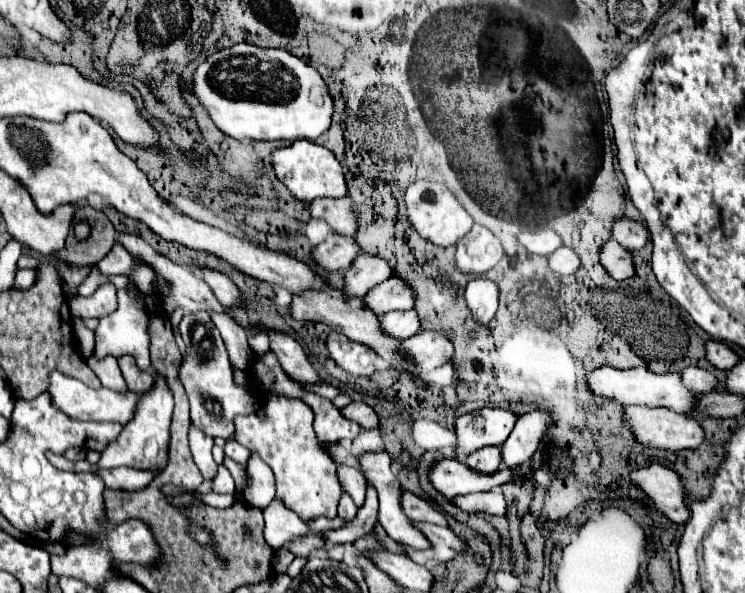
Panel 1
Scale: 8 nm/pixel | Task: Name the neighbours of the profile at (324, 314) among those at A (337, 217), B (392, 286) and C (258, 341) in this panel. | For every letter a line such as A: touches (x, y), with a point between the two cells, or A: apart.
A: apart
B: touches (367, 310)
C: apart

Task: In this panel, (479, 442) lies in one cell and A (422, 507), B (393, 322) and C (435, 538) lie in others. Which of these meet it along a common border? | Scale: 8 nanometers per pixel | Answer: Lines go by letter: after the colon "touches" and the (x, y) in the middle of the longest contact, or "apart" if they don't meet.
A: apart
B: apart
C: apart

